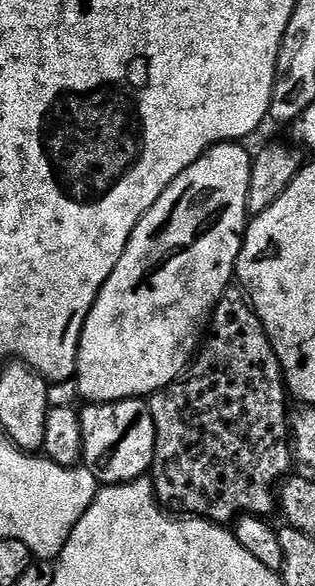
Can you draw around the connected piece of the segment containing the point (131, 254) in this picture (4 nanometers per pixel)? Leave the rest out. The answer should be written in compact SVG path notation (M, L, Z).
M222 142L206 150L161 192L161 200L137 224L81 332L75 373L84 403L146 399L176 381L196 357L215 305L235 278L235 265L249 225L247 201L253 154L245 147L238 142Z

